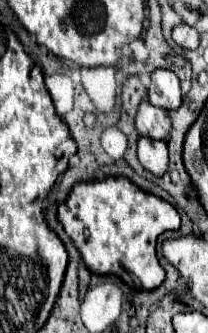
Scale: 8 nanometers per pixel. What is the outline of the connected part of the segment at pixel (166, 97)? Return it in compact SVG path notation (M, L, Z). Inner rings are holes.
M155 69L149 85L149 101L163 109L177 109L181 105L181 87L179 79L169 69Z

